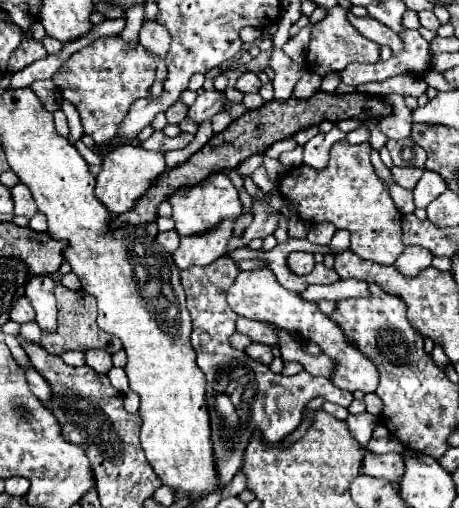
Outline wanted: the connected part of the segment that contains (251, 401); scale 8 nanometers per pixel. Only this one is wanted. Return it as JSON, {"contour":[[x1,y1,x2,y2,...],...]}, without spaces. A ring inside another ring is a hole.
{"contour":[[225,257,215,259,215,263,205,267,191,267,181,271,181,285,187,295,187,309,193,319,193,333,191,333,191,345,197,353,197,365,207,377,207,411,211,417,211,441,213,441,213,455,215,455,215,469,219,475,219,487,217,491,225,489,235,473,243,467,243,455,253,439,253,433,259,431,263,443,275,445,283,441,289,433,293,433,301,421,305,407,311,399,323,397,325,401,337,403,341,407,349,407,353,401,351,391,339,389,325,377,313,377,307,371,301,371,293,377,275,375,267,365,261,365,247,357,245,351,239,351,229,345,229,337,235,333,235,311,229,307,225,293,235,281,235,275,239,269,235,267,235,261],[217,397,229,397,235,413,237,413,237,425,231,429,231,433,225,433,223,419,217,411]]}

